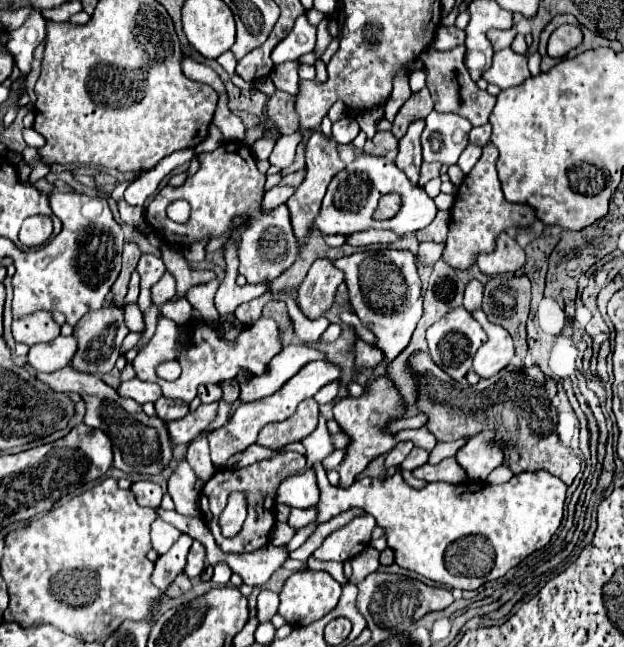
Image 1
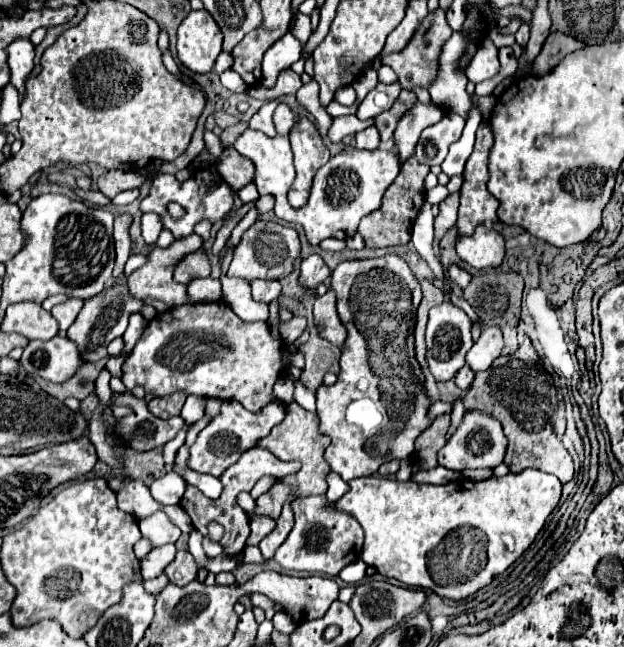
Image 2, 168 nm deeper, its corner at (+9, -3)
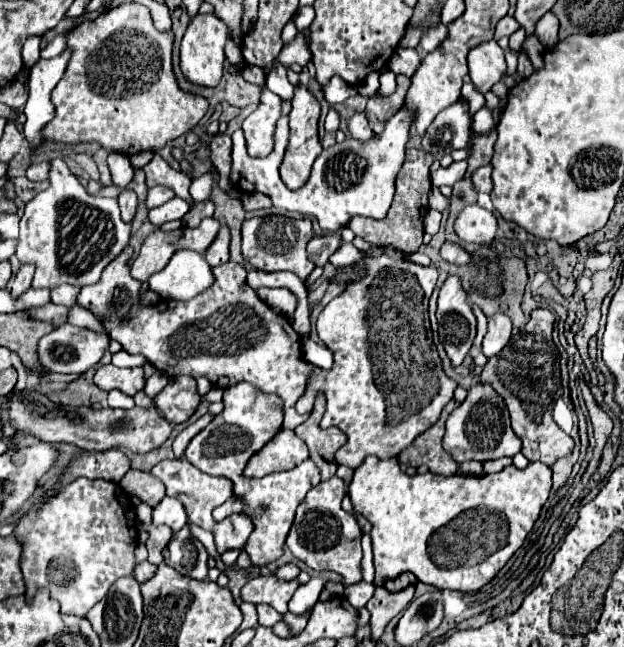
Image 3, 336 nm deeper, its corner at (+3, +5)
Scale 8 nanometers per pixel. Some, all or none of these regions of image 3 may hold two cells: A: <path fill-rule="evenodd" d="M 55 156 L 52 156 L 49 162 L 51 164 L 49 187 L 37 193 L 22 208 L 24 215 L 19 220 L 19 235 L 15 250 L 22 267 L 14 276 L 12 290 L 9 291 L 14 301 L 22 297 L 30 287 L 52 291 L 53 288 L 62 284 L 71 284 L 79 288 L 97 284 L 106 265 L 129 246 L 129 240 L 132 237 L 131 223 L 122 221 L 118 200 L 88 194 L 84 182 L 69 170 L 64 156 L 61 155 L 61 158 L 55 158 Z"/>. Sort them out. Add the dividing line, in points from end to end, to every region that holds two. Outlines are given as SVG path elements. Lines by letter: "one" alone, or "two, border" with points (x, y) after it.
A: two, border (22, 265), (30, 263), (34, 267), (31, 286)

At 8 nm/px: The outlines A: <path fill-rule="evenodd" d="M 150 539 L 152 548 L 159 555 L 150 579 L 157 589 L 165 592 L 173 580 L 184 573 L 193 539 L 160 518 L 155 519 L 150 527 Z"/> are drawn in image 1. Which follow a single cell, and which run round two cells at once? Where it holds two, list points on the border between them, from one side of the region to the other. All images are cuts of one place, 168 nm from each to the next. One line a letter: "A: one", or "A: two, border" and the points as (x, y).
A: two, border (182, 534), (171, 546), (159, 556)

